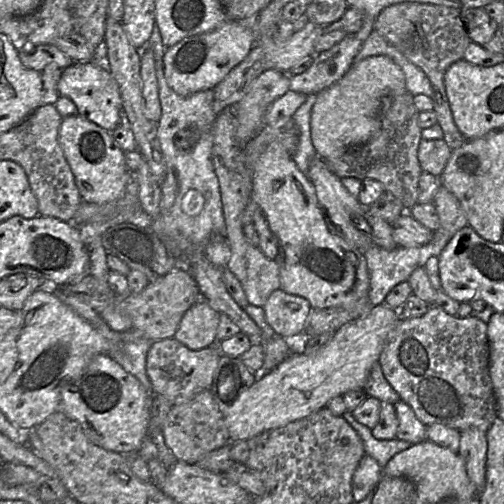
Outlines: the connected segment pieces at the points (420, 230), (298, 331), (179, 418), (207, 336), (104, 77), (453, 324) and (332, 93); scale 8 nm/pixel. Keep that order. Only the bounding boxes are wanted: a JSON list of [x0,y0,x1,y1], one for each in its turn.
[[390,212,434,247],[262,289,312,349],[162,389,230,465],[173,299,220,350],[58,62,123,132],[379,306,497,432],[310,56,408,161]]

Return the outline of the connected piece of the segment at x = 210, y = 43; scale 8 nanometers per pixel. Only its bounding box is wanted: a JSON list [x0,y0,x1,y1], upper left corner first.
[164,19,256,97]

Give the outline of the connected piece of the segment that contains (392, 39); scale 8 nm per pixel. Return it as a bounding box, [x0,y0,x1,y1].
[373,3,471,150]

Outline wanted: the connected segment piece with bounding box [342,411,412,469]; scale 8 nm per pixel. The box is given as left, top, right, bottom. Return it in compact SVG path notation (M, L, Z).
M350 411L345 412L342 417L361 437L365 453L373 457L383 469L392 457L397 453L408 449L412 445L407 441L399 440L397 438L389 440L376 439L373 436L371 429L358 422Z

